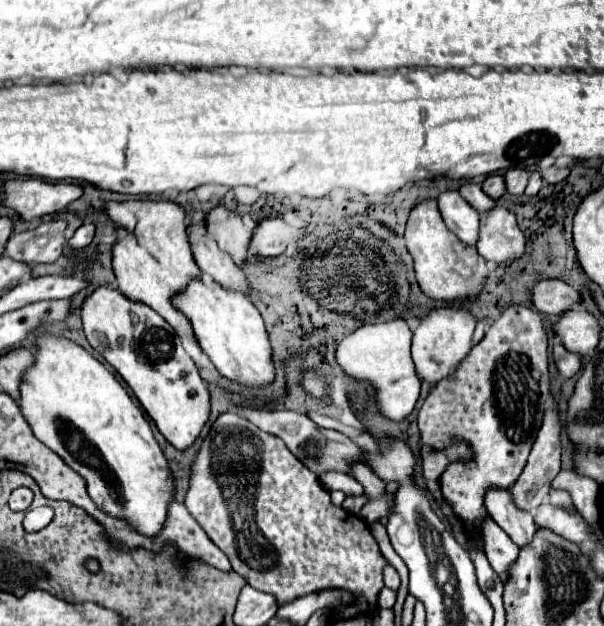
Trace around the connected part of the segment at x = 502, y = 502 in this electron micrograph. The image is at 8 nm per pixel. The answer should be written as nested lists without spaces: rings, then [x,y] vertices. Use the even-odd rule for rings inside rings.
[[[488,487],[484,495],[484,507],[488,515],[510,535],[510,539],[522,547],[532,541],[532,535],[536,531],[534,517],[528,511],[522,511],[514,505],[510,489],[500,487]]]

